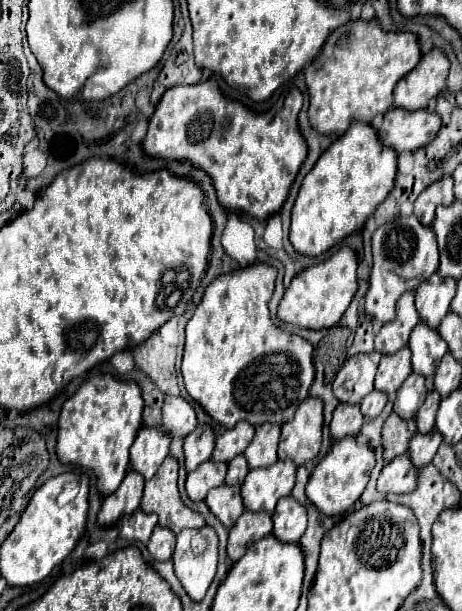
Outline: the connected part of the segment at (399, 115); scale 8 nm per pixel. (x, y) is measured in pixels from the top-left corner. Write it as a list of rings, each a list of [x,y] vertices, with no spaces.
[[[392,108],[384,114],[384,122],[378,130],[380,142],[396,152],[418,150],[430,144],[440,130],[440,116],[424,110],[402,110]]]

